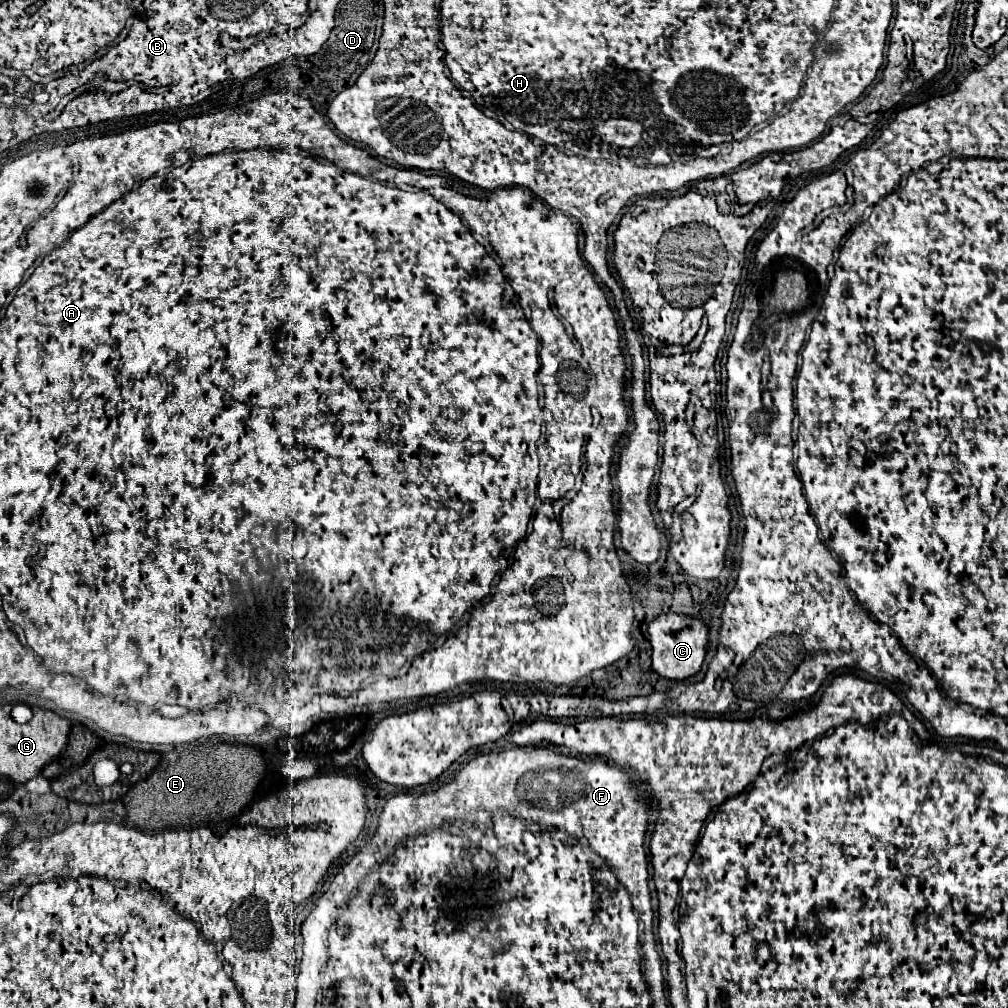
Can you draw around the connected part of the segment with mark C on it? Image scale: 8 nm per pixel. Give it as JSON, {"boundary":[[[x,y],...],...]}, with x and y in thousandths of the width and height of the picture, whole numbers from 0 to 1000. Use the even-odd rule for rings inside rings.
{"boundary":[[[658,609],[644,619],[644,637],[648,641],[648,665],[664,675],[682,675],[695,665],[701,639],[703,639],[703,621],[693,613],[678,609]]]}

